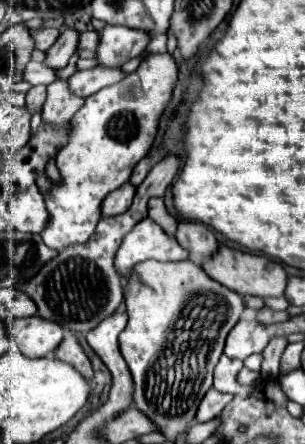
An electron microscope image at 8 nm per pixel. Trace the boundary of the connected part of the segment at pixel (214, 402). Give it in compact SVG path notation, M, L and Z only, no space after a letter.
M210 388L210 390L206 392L206 396L202 398L200 406L198 406L196 420L198 420L198 422L208 422L208 420L220 416L220 412L224 410L224 406L226 406L228 402L232 402L232 398L234 398L232 394L224 394L224 392L218 392L218 390Z

